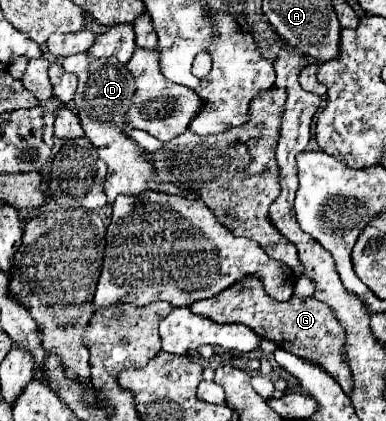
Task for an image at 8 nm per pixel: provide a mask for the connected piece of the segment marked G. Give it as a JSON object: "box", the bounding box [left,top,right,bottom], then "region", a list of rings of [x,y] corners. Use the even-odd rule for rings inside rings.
{"box":[191,276,353,396],"region":[[[245,276],[245,280],[239,280],[233,288],[225,288],[225,292],[219,292],[213,298],[197,300],[191,310],[221,324],[239,322],[249,326],[257,336],[275,342],[285,352],[297,354],[299,358],[323,368],[335,378],[347,396],[353,392],[353,376],[349,372],[349,362],[345,360],[345,328],[341,328],[325,302],[319,302],[317,298],[299,298],[295,294],[287,302],[279,302],[265,292],[257,276]]]}

